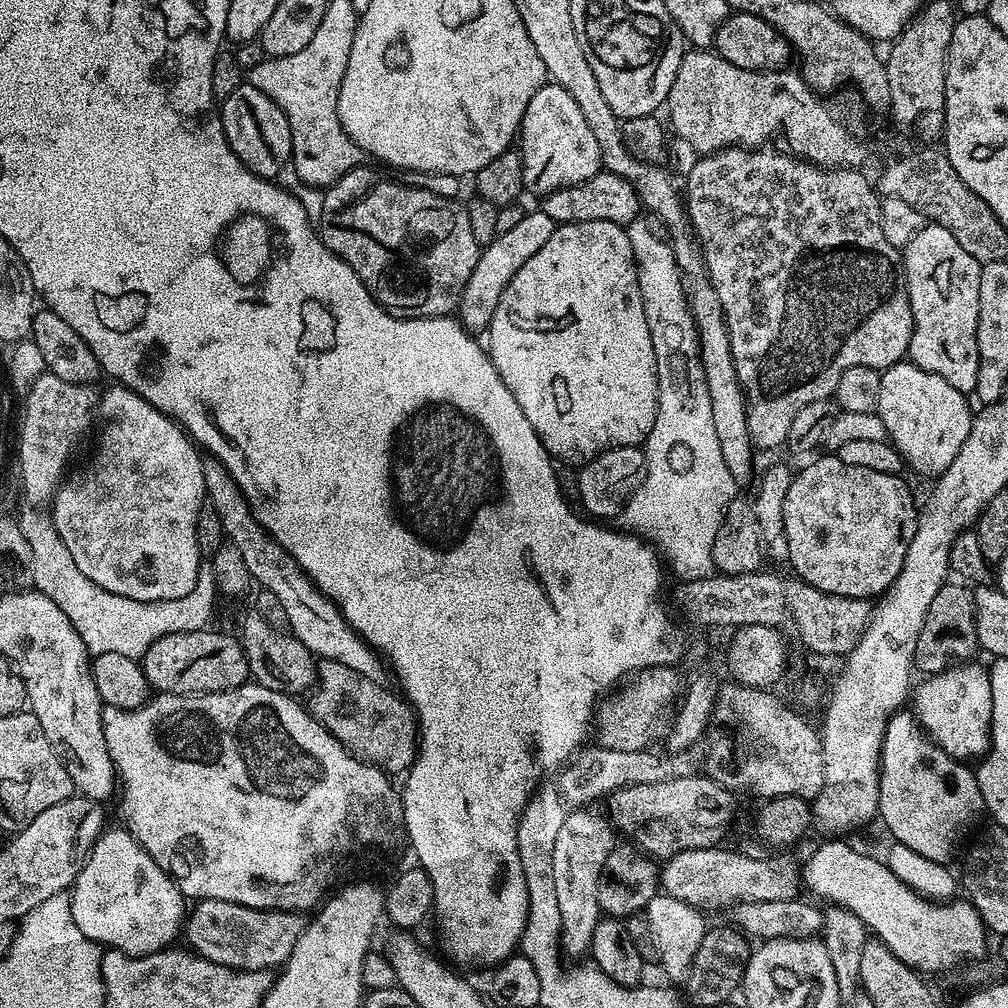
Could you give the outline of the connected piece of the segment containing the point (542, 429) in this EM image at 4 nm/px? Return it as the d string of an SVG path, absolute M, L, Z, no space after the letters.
M588 221L557 226L546 246L514 274L498 298L498 310L486 329L486 351L534 426L534 434L557 461L583 466L611 448L637 447L654 430L656 355L639 295L636 259L627 231L612 222Z

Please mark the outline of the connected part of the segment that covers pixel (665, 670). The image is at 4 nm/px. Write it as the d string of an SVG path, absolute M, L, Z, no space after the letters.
M675 667L645 668L637 673L636 680L628 685L620 696L614 696L596 712L597 745L602 748L636 752L655 747L670 733L675 721L676 703L683 693L682 682Z

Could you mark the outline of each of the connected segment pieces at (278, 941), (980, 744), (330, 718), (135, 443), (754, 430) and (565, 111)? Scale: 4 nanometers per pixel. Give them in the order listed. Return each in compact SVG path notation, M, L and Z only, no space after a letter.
M198 900L187 913L182 936L188 939L187 947L197 956L223 968L262 972L283 965L308 922L309 917L298 912L273 912L267 908L242 906L238 902Z
M957 662L940 672L931 673L927 678L921 679L924 680L920 685L915 685L914 691L910 696L910 711L913 716L916 718L916 723L923 728L924 733L926 733L929 738L932 739L933 744L936 747L941 748L946 754L953 757L955 760L961 762L976 762L983 757L984 753L988 751L992 746L992 684L990 681L990 676L987 671L984 672L982 669L976 665L976 662Z
M320 660L314 672L310 711L353 756L389 774L404 774L416 760L418 724L408 701L384 686L370 678L362 678L358 670L342 666L342 662Z
M112 386L108 393L101 395L98 400L98 416L105 424L100 428L100 445L96 448L96 457L85 466L81 472L73 471L56 490L56 495L50 502L50 515L62 542L66 542L66 550L70 550L70 558L74 558L74 566L90 578L102 590L110 590L110 594L122 594L122 598L134 598L138 602L158 602L159 600L173 600L188 596L190 590L198 582L202 557L198 550L198 514L206 503L204 491L204 460L202 452L194 443L191 436L165 412L159 412L146 398L136 392L131 392L123 386Z
M773 146L758 148L724 148L720 152L710 152L697 159L694 170L686 177L686 209L692 221L692 230L704 256L704 266L708 278L722 302L724 321L728 327L730 350L738 374L738 382L744 391L744 405L748 407L748 429L753 445L760 448L776 448L787 445L791 422L804 406L812 402L828 400L835 393L838 380L844 370L852 366L866 366L883 370L901 363L908 355L908 342L912 337L912 311L906 290L904 265L898 248L888 241L884 233L880 215L881 197L877 189L852 166L825 168L819 164L809 164L787 151L779 152Z
M551 82L543 84L538 94L530 98L530 106L526 106L518 133L518 151L522 158L524 187L536 198L566 186L582 184L602 171L598 141L586 118L582 118L578 102L574 102L562 86Z

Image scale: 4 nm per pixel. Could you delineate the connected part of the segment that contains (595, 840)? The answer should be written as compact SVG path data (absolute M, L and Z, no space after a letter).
M572 810L562 822L562 830L554 842L554 887L558 893L558 914L562 914L560 947L563 955L580 956L589 951L594 928L601 920L598 886L602 866L614 847L614 829L607 815L592 810Z

